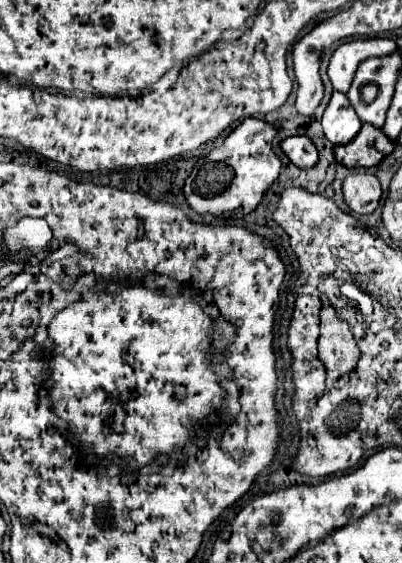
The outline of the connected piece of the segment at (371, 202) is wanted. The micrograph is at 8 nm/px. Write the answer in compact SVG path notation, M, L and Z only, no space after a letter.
M362 172L348 174L344 178L342 192L344 192L344 202L350 206L350 210L358 214L374 212L382 196L378 178L374 174L362 174Z

